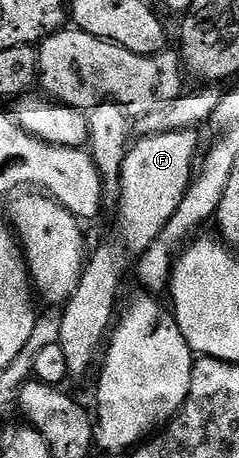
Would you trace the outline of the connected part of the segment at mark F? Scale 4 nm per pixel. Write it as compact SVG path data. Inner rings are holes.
M195 130L143 134L128 147L125 162L119 168L115 237L105 241L92 256L90 253L86 257L77 290L73 290L61 308L58 343L65 354L68 377L83 376L94 364L96 367L97 357L117 316L115 303L119 300L119 287L127 276L127 267L130 264L132 267L145 254L145 250L149 250L149 246L158 240L161 230L165 230L169 218L177 214L177 206L189 190L197 171L195 155L199 152L199 135Z

